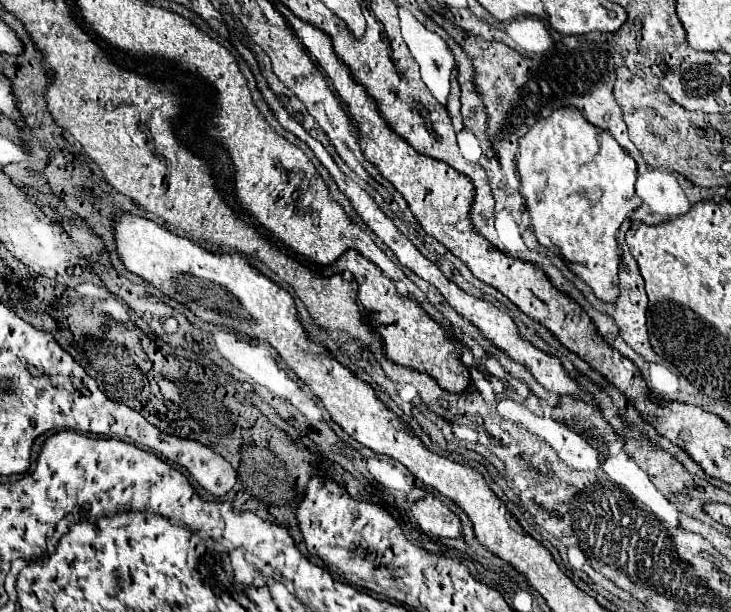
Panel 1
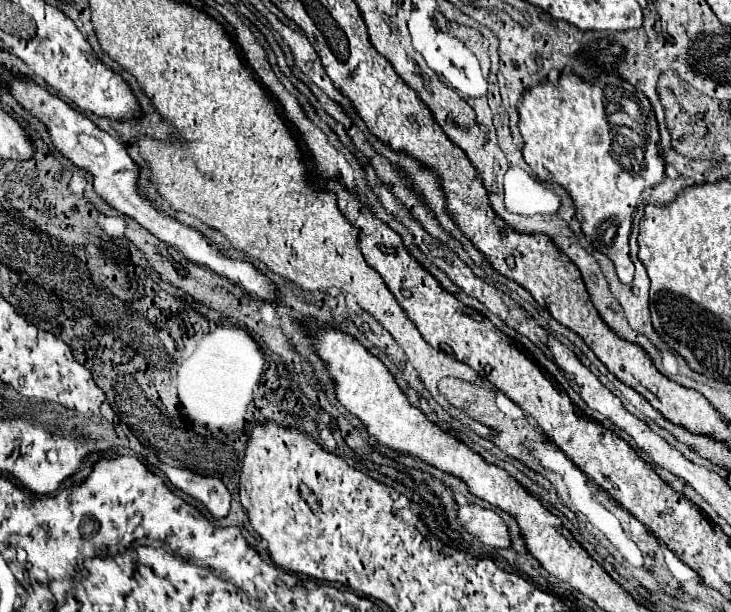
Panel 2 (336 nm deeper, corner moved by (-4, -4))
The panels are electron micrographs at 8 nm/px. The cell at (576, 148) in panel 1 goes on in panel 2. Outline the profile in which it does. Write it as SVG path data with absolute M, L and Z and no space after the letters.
M561 75L557 85L543 81L531 91L523 93L517 105L519 129L523 135L523 159L541 181L559 183L567 189L577 207L577 219L583 233L597 251L603 251L617 267L623 283L633 281L633 263L629 259L631 217L645 189L655 187L665 177L665 161L659 149L659 127L655 111L642 92L627 85L621 77L603 75L603 81L583 81L579 75Z

